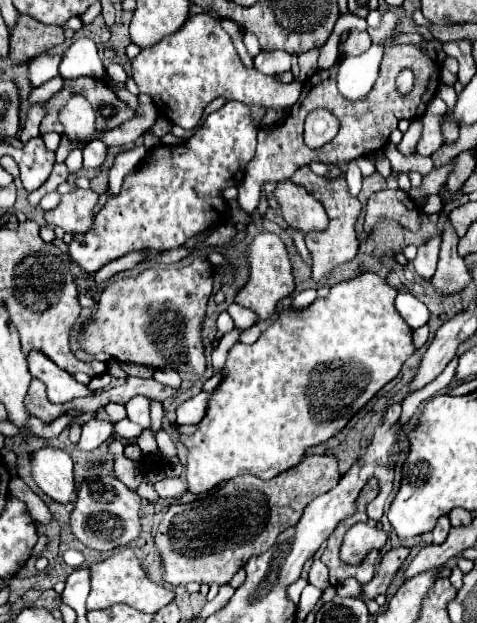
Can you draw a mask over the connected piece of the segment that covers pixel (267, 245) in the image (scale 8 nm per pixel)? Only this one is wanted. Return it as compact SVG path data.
M262 231L252 241L246 257L248 257L248 263L250 263L252 271L250 271L250 279L248 279L246 287L242 291L238 291L236 303L254 309L260 319L270 319L272 313L274 313L274 309L276 309L276 303L280 299L290 297L292 291L294 291L294 277L290 273L288 251L286 251L286 247L284 247L284 243L280 241L278 235Z

